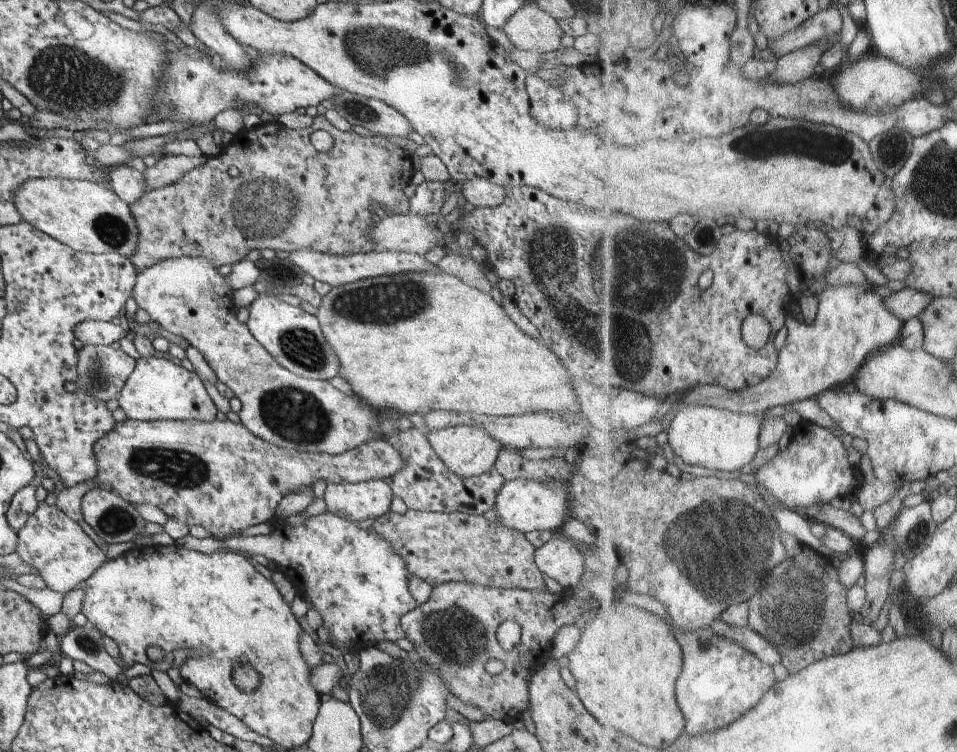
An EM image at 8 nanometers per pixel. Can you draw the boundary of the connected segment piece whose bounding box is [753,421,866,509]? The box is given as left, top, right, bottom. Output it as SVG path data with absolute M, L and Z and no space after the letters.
M802 421L796 428L792 441L778 452L774 460L766 466L753 470L756 483L769 490L775 499L786 506L796 509L810 507L818 502L832 502L838 496L847 497L866 484L866 476L859 472L859 467L852 464L850 451L844 440L832 430L822 428L810 421Z

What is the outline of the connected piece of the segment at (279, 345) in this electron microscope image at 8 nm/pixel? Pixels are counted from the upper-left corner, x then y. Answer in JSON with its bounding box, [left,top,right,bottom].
[246,293,340,380]

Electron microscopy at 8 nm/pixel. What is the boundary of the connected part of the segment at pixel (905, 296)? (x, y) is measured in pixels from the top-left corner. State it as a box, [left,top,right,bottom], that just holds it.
[886,288,934,323]

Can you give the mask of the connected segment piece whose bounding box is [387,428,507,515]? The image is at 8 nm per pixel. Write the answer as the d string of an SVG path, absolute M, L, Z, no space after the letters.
M416 428L402 430L402 432L394 432L387 441L390 443L390 446L393 446L394 450L400 454L403 462L400 472L396 472L396 474L392 476L391 489L393 490L393 495L401 498L402 502L404 502L410 510L437 513L461 512L471 515L482 515L484 512L488 512L488 510L494 510L494 506L496 506L496 496L498 496L503 484L507 481L495 466L480 476L473 476L472 478L458 476L458 474L454 474L452 470L448 470L446 464L436 456L436 452L432 450L432 446L430 446L428 440L426 440L425 431Z

